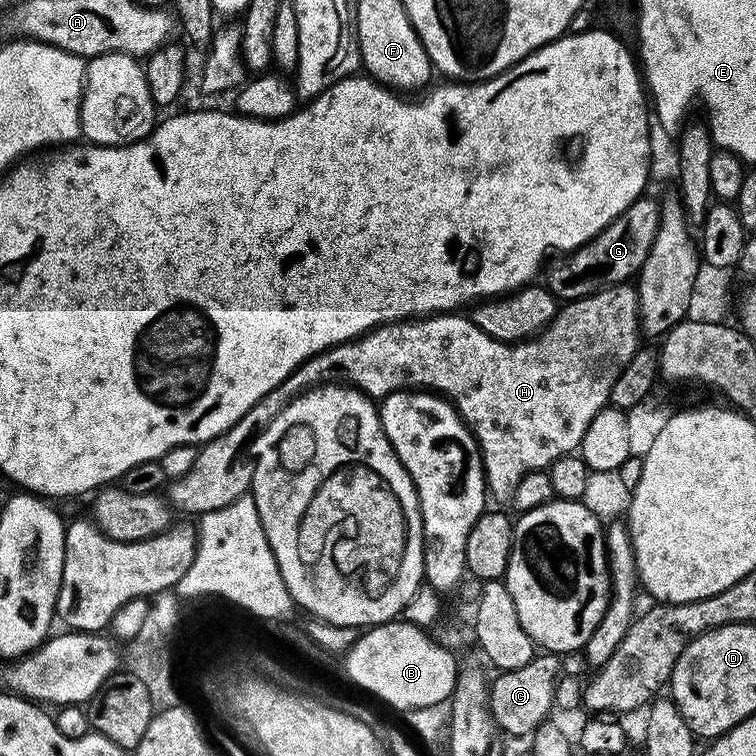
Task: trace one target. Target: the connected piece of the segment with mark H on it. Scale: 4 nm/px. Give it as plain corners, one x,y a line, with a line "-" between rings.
625,282
616,284
612,288
603,288
601,292
590,294
586,298
578,298
577,300
569,300
557,311
556,316
542,331
531,336
528,340
519,340
517,344
507,344
498,338
490,338
490,334
486,334
472,321
467,315
457,314
456,312
441,312
431,316
422,316
410,320
395,320
392,324
379,324
376,328
372,328
369,332
362,336
356,337
354,340
347,340
341,344
336,344
332,348
328,348
324,352
318,353
317,356
312,356
305,364
300,365
287,376
285,380
278,386
274,386
274,390
270,390
270,394
266,394
254,406
250,406
250,410
246,410
246,414
242,414
242,418
238,418
238,422
234,422
234,426
230,426
230,430
226,430
222,435
215,436
214,439
208,441
199,449
197,460
186,474
181,477
173,479
168,485
168,492
166,491
166,499
173,509
179,513
189,512
193,518
199,518
204,513
212,510
219,510
224,506
228,506
238,498
242,498
250,492
252,487
252,475
254,474
254,466
256,465
253,448
254,441
257,440
266,430
266,426
270,426
270,422
277,416
284,407
292,401
296,396
301,396
302,393
308,391
309,388
318,388
321,384
343,384
350,388
356,388
359,392
363,392
365,396
371,398
373,401
379,402
385,396
394,394
395,392
402,392
405,390
431,390
444,397
445,400
451,400
456,411
460,413
460,417
464,419
465,424
472,432
473,438
476,439
476,444
480,447
480,461
484,463
484,478
486,481
486,492
489,497
492,496
496,500
504,500
504,502
511,501
512,495
515,493
515,488
518,486
520,480
528,472
538,471
540,469
547,470
552,467
552,463
559,458
559,456
573,455
579,449
582,438
586,434
586,430
590,426
590,422
594,418
594,414
598,414
605,408
611,398
611,387
614,382
618,380
618,376
622,374
623,368
627,363
634,358
637,352
638,345
642,339
640,307
638,306
638,298
636,297
635,287
631,283

